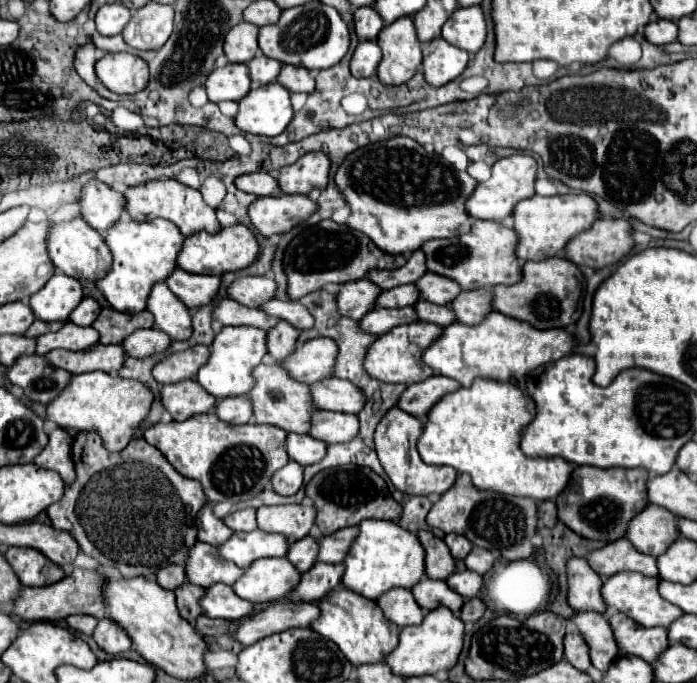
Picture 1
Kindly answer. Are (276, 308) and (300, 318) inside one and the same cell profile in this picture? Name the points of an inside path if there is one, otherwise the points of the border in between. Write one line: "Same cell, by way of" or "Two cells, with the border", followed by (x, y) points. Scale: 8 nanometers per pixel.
Same cell, by way of (289, 314)

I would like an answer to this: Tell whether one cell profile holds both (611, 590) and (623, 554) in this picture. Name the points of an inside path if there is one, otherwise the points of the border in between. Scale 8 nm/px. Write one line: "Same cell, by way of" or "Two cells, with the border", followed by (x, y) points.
Two cells, with the border (604, 578), (613, 576), (618, 572), (625, 571), (637, 572), (647, 577), (659, 577)

